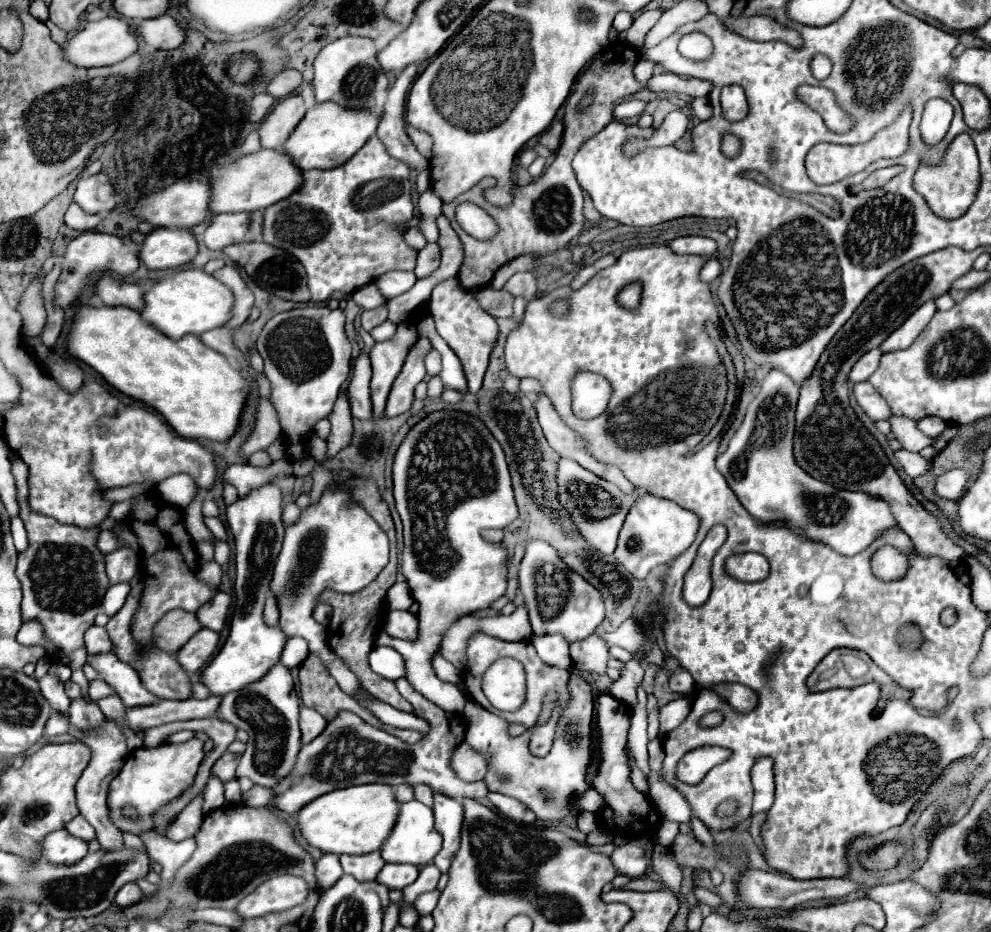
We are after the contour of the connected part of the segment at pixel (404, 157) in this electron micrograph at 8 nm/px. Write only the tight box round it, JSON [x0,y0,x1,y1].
[378,65,428,171]

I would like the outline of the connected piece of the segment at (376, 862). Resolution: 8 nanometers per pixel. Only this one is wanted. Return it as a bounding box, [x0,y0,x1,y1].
[340,851,386,881]

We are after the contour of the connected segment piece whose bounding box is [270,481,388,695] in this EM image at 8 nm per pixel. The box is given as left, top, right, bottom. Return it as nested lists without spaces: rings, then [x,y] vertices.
[[[346,481],[330,483],[320,495],[316,505],[302,511],[294,525],[286,527],[282,551],[274,565],[270,591],[278,601],[280,623],[278,627],[286,637],[302,637],[308,641],[310,651],[320,657],[324,667],[348,695],[358,693],[358,679],[340,657],[332,655],[328,647],[326,629],[312,619],[314,607],[322,591],[332,589],[340,593],[356,593],[372,583],[388,563],[388,537],[372,521],[364,507],[350,497]]]

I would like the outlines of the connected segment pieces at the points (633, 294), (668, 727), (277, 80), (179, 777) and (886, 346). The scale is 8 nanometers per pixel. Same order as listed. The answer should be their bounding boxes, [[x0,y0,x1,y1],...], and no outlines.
[[620,283,640,309],[660,697,690,735],[266,69,304,99],[108,739,204,835],[882,301,936,353]]

